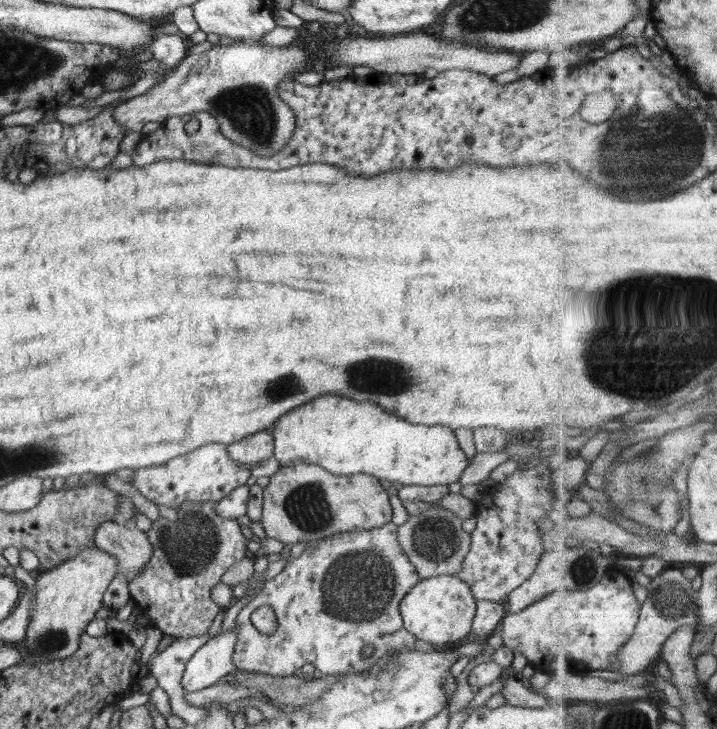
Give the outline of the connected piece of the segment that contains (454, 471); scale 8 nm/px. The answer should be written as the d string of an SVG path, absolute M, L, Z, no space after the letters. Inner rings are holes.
M320 396L308 404L301 404L276 419L271 430L274 439L273 454L280 467L290 467L296 462L315 464L330 470L335 475L358 473L375 476L379 480L400 482L403 485L434 486L458 482L466 470L468 459L456 440L454 430L442 425L425 425L402 420L371 402L346 400L342 396Z

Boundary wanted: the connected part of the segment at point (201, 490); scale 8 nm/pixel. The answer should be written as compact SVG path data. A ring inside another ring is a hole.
M210 443L164 464L135 469L131 484L154 504L165 504L178 509L184 501L217 503L235 488L245 485L250 476L250 467L232 460L227 445Z

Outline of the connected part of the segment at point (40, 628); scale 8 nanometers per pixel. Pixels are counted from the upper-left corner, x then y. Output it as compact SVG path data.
M82 545L80 554L70 557L58 567L47 570L44 574L36 575L36 585L30 591L34 598L34 607L32 615L30 615L30 625L26 627L26 637L20 642L25 656L22 662L36 662L36 660L46 659L65 659L67 656L74 654L79 647L81 637L85 632L88 624L94 620L96 611L103 607L103 597L106 589L110 585L114 575L118 569L118 560L108 552L102 552L98 545Z

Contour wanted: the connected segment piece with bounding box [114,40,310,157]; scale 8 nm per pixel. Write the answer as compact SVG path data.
M240 40L232 45L216 45L208 51L186 55L178 66L175 66L160 82L145 94L136 96L118 105L114 110L114 121L125 130L138 132L146 122L164 123L174 116L182 117L194 114L210 114L218 121L222 136L242 148L254 152L260 157L272 156L286 148L295 129L294 113L280 99L277 88L282 80L295 81L297 74L308 69L310 53L298 45L268 46L255 41Z

